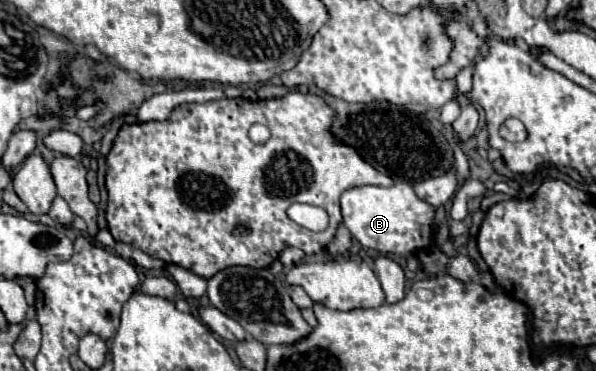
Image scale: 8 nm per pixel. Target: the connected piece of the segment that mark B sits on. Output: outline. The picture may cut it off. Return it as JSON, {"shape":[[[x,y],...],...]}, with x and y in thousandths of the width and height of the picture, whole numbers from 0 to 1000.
{"shape":[[[661,493],[658,504],[594,504],[574,520],[574,601],[591,639],[614,671],[638,682],[685,687],[715,671],[725,655],[728,558],[708,542],[685,493]]]}

